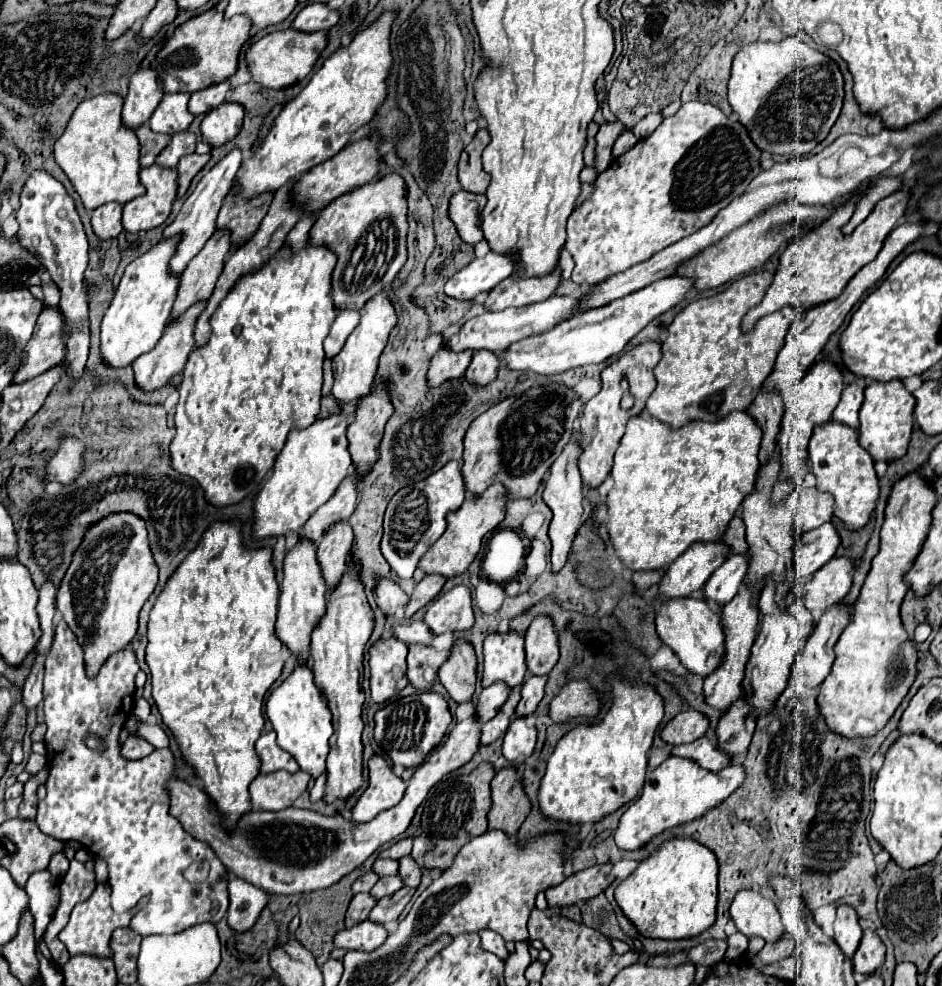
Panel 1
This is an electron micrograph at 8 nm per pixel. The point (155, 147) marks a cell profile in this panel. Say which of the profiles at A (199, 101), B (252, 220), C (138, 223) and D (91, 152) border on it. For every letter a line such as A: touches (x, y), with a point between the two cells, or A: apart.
A: apart
B: apart
C: touches (147, 166)
D: touches (139, 148)

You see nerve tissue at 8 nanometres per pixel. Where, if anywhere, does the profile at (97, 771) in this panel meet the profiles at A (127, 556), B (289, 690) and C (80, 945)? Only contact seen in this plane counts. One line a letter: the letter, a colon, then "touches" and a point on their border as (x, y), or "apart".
A: touches (83, 649)
B: apart
C: touches (110, 900)

